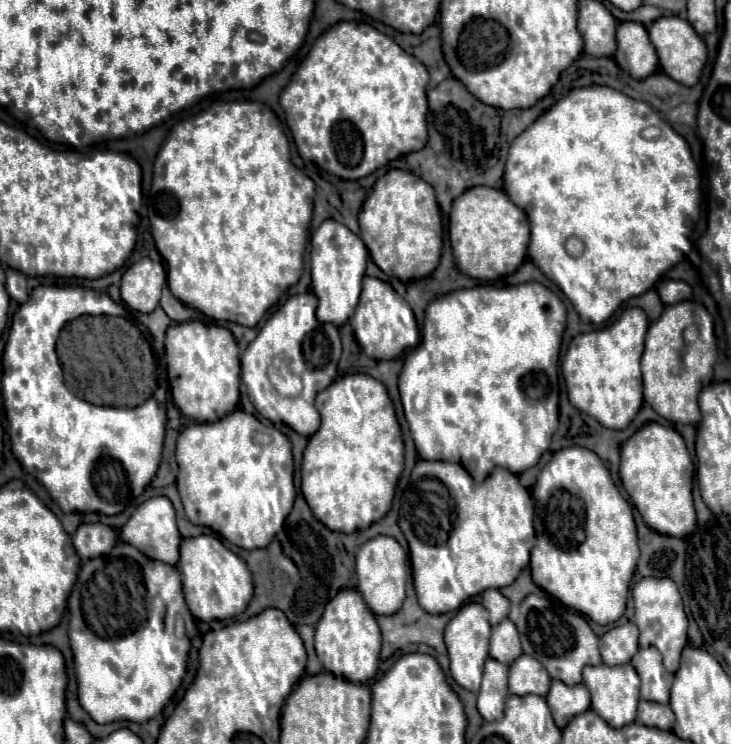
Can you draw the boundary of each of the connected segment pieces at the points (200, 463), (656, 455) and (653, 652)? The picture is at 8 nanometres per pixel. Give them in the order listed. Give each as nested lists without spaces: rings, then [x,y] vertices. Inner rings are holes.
[[[234,410],[218,422],[186,426],[178,436],[176,462],[180,466],[176,486],[184,504],[184,512],[192,524],[208,526],[222,534],[228,542],[246,550],[266,548],[284,528],[285,520],[294,506],[296,490],[292,482],[292,444],[277,427],[267,426],[242,410]]]
[[[648,422],[622,444],[620,454],[622,484],[642,514],[644,522],[660,534],[678,538],[688,536],[696,526],[696,512],[692,504],[694,464],[684,438],[674,428],[662,426],[658,422]]]
[[[640,648],[638,654],[634,654],[630,664],[634,666],[634,670],[642,680],[642,686],[640,686],[642,698],[658,704],[668,704],[670,684],[664,678],[660,652],[656,648]]]

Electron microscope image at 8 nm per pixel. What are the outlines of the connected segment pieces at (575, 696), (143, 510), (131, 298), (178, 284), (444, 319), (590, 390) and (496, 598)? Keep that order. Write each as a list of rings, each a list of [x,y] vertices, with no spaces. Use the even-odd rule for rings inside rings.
[[[552,680],[546,700],[558,728],[564,728],[572,720],[572,716],[590,708],[590,694],[582,684],[566,686],[564,682]]]
[[[154,496],[146,502],[142,502],[134,510],[134,514],[128,518],[128,522],[122,526],[120,538],[124,542],[136,546],[138,550],[142,550],[142,554],[146,554],[148,558],[174,566],[178,562],[178,546],[182,542],[182,536],[176,528],[176,514],[174,514],[172,502],[166,496]]]
[[[142,258],[122,274],[122,300],[138,312],[152,312],[158,306],[166,272],[160,262]]]
[[[252,100],[214,102],[208,109],[201,113],[182,120],[166,138],[162,144],[156,162],[154,162],[154,180],[150,188],[150,198],[148,198],[148,218],[152,226],[152,236],[156,242],[158,252],[162,254],[166,268],[168,268],[168,286],[172,294],[188,304],[198,308],[210,318],[216,320],[230,320],[242,326],[254,328],[266,310],[288,290],[300,280],[302,274],[302,256],[306,248],[306,238],[308,238],[308,224],[312,218],[312,200],[314,200],[314,182],[300,172],[292,160],[290,160],[290,148],[288,148],[288,138],[282,130],[280,120],[276,114],[270,110],[270,106]]]
[[[524,282],[518,286],[502,286],[502,288],[498,286],[462,288],[430,302],[422,326],[422,342],[406,356],[404,368],[398,376],[404,416],[410,426],[410,434],[416,444],[418,456],[424,460],[460,462],[476,482],[482,482],[494,466],[502,466],[514,474],[522,474],[524,470],[536,466],[540,456],[548,450],[554,432],[558,430],[558,356],[560,356],[560,340],[564,326],[566,326],[566,308],[562,300],[540,282]]]
[[[626,308],[620,318],[602,328],[572,338],[562,360],[562,376],[572,406],[592,416],[606,428],[624,430],[642,406],[642,374],[640,358],[644,352],[644,336],[648,318],[642,308]]]
[[[484,590],[482,592],[482,606],[488,610],[488,614],[490,614],[488,620],[492,626],[502,622],[502,618],[508,618],[510,600],[506,596],[502,596],[500,590]]]

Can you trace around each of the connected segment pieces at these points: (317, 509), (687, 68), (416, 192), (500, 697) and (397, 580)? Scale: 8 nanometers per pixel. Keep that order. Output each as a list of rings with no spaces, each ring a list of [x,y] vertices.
[[[348,374],[316,396],[316,408],[322,416],[322,426],[310,437],[304,450],[302,494],[314,516],[330,530],[346,534],[366,530],[390,510],[398,478],[404,470],[404,442],[386,386],[368,374]]]
[[[664,16],[664,18],[658,18],[648,28],[648,34],[650,34],[650,40],[652,40],[656,52],[658,52],[660,68],[670,78],[674,78],[676,82],[680,82],[684,86],[694,86],[698,82],[700,72],[702,72],[702,66],[706,62],[706,44],[694,32],[694,28],[686,20],[682,20],[678,16]]]
[[[392,168],[382,178],[378,178],[358,214],[358,222],[360,222],[360,238],[366,244],[366,248],[370,250],[372,260],[378,264],[378,268],[384,274],[394,276],[402,282],[408,282],[408,280],[424,278],[436,268],[436,264],[440,260],[440,252],[442,252],[440,208],[434,198],[434,188],[428,182],[424,182],[422,178],[418,178],[416,174]]]
[[[488,658],[482,678],[482,688],[478,694],[478,712],[486,722],[502,718],[504,702],[508,698],[508,666]]]
[[[376,536],[362,544],[356,554],[356,576],[358,592],[362,592],[364,602],[374,614],[394,614],[400,610],[404,600],[406,584],[406,552],[392,536]]]

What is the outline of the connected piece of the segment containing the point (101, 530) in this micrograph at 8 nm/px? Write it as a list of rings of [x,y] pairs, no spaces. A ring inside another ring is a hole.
[[[102,522],[80,524],[72,534],[72,544],[82,560],[98,558],[102,554],[110,554],[116,544],[116,532]]]

